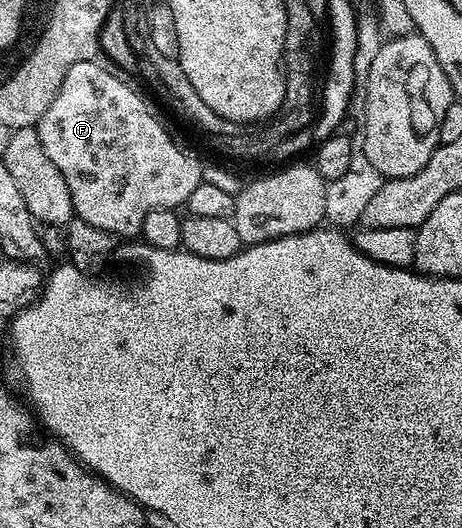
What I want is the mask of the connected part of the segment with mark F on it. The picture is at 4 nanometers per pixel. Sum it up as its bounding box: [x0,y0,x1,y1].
[37,59,205,238]

